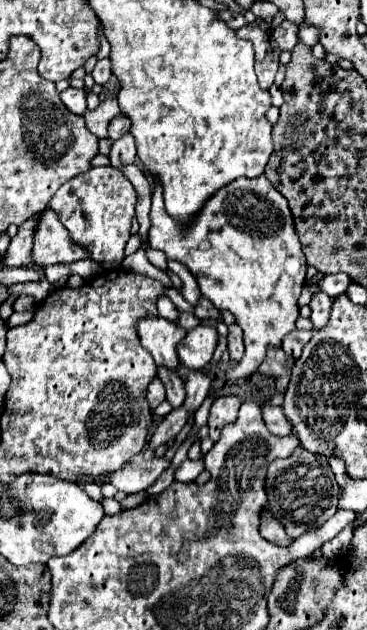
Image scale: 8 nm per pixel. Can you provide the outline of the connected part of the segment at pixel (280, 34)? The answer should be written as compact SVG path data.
M284 20L282 25L278 25L272 33L272 37L276 39L280 51L292 51L294 45L298 43L298 27L288 20Z

